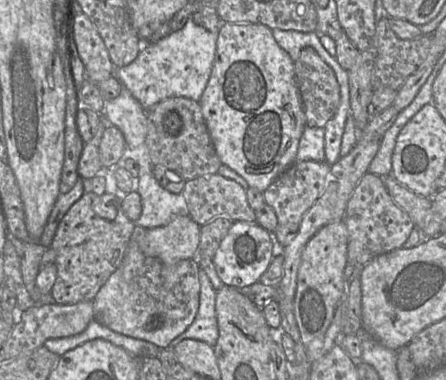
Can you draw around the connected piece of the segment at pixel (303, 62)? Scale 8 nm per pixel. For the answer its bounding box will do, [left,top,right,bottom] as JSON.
[294,47,341,128]

